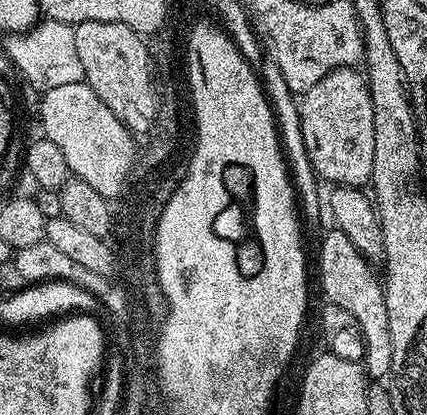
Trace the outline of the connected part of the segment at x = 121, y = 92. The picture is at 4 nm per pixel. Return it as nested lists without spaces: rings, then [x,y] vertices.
[[[83,22],[74,27],[76,51],[79,54],[80,64],[83,65],[83,74],[85,75],[84,83],[89,84],[91,90],[95,90],[95,94],[99,94],[99,98],[103,98],[103,102],[107,102],[107,106],[113,111],[115,118],[119,118],[124,122],[126,128],[135,127],[142,129],[146,127],[146,124],[149,124],[147,118],[152,117],[153,98],[152,96],[149,96],[150,90],[149,87],[147,87],[149,70],[146,68],[145,49],[141,47],[140,40],[138,40],[138,37],[135,36],[134,33],[135,30],[131,30],[129,26],[123,26],[119,22]]]

